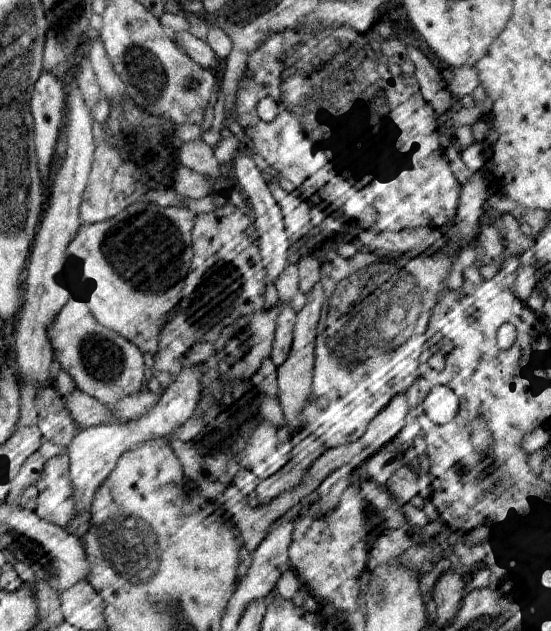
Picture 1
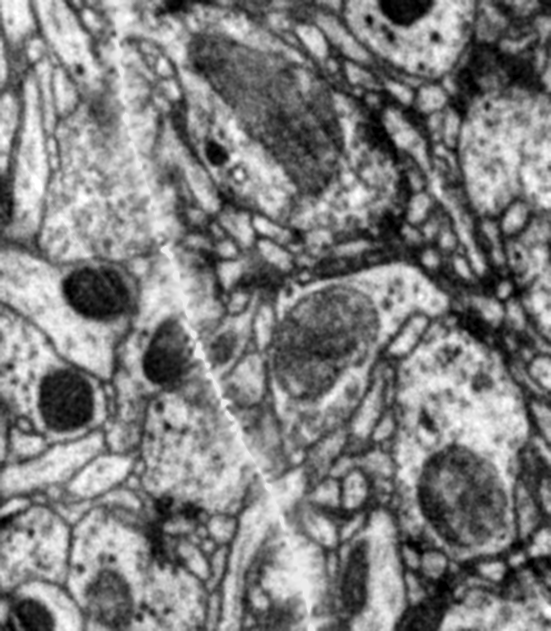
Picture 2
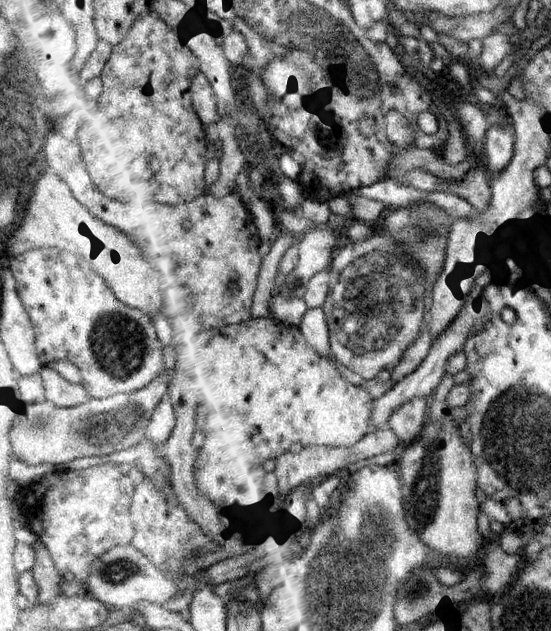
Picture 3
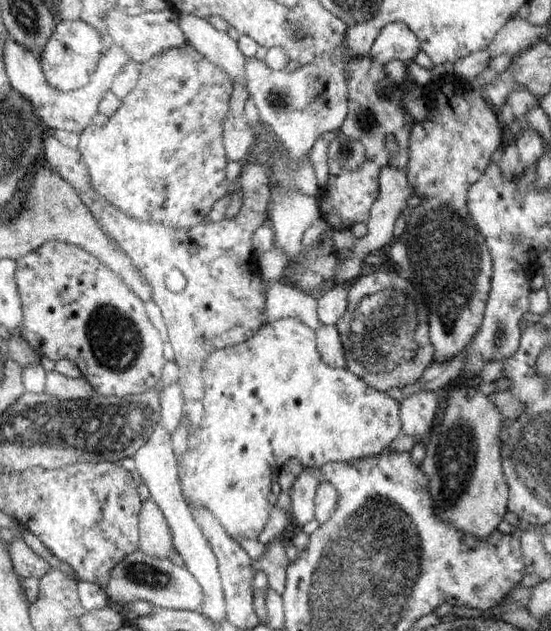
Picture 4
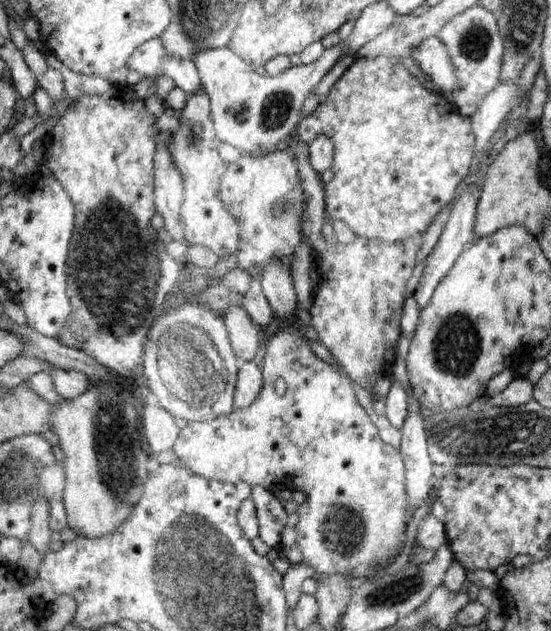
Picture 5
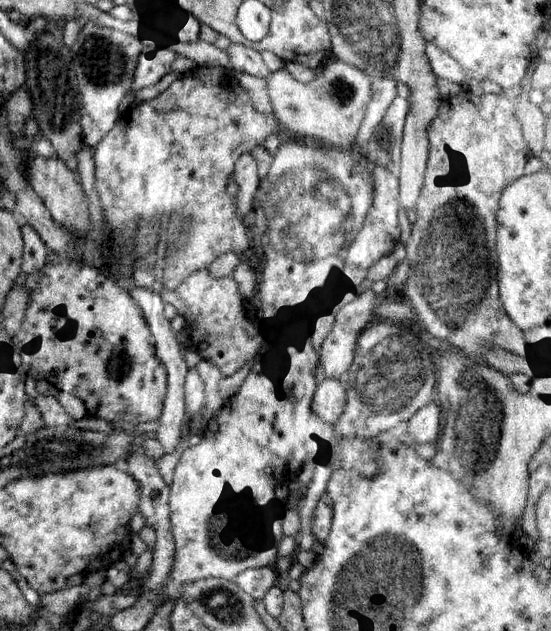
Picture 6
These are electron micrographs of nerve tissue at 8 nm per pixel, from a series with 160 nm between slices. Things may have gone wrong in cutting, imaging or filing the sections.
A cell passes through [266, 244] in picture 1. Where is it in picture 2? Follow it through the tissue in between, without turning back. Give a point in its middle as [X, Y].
[175, 159]

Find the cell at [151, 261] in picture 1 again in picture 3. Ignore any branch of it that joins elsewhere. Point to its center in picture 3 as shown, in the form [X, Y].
[56, 220]

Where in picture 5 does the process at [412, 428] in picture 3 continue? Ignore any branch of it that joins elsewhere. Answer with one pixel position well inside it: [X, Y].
[160, 430]

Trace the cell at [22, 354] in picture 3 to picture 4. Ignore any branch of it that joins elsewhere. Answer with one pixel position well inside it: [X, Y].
[5, 304]

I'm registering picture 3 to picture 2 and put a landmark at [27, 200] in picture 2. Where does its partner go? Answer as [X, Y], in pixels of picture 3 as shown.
[74, 153]

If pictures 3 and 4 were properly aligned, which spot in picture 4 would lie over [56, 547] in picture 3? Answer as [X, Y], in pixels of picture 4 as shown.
[63, 553]

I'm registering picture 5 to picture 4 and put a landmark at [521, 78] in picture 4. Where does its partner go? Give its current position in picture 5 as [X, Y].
[36, 94]

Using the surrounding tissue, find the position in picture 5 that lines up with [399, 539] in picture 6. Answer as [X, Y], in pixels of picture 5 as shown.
[183, 529]

